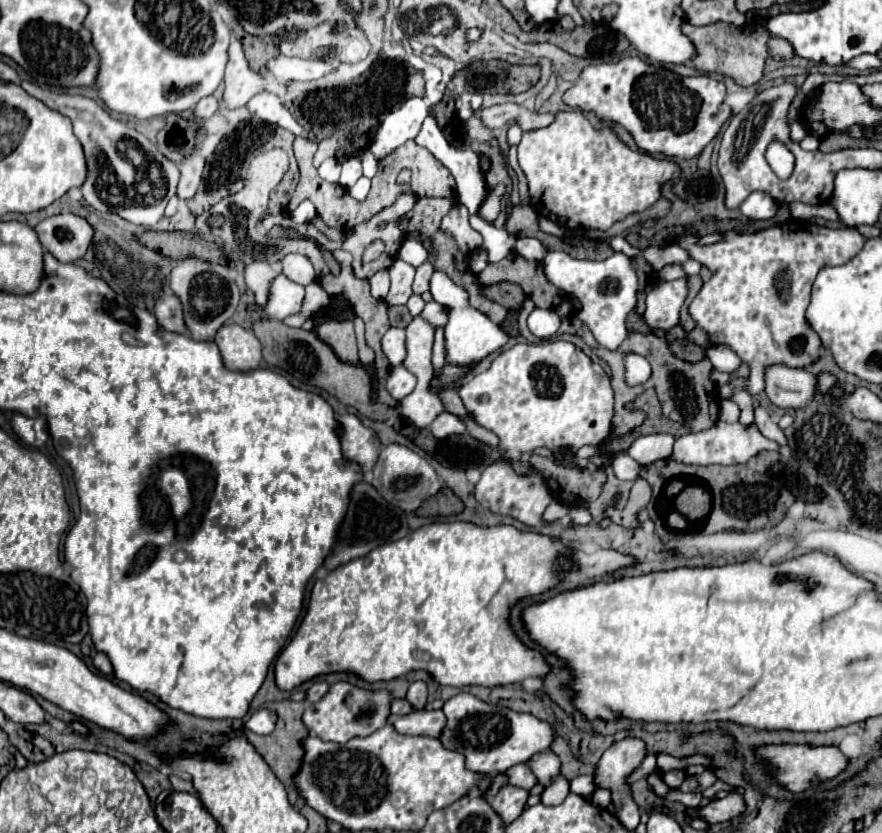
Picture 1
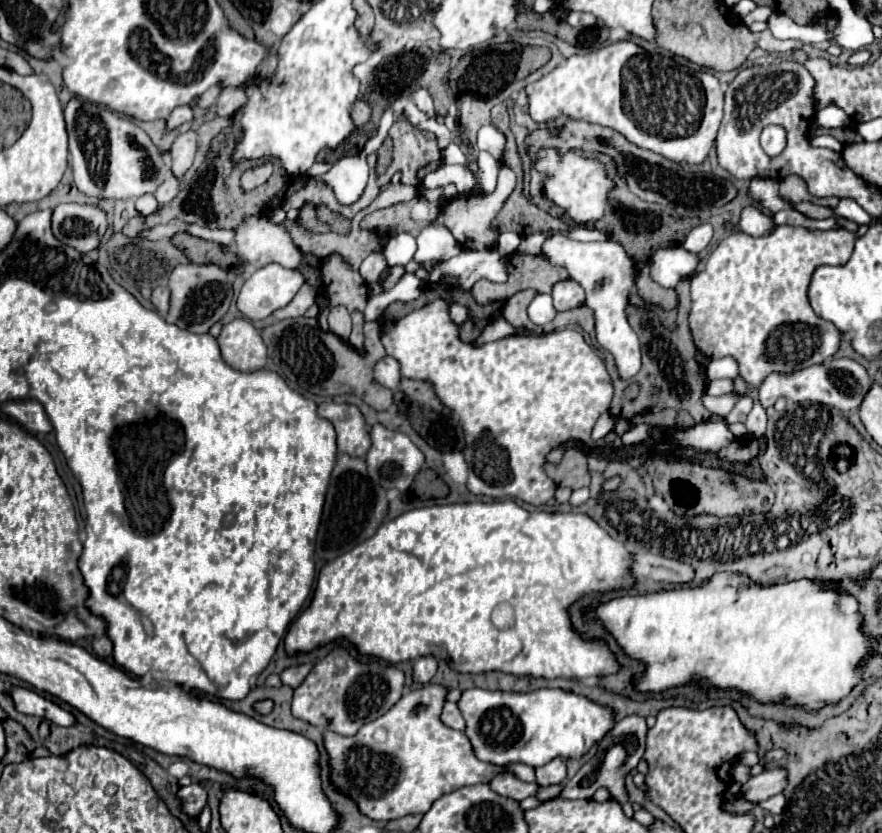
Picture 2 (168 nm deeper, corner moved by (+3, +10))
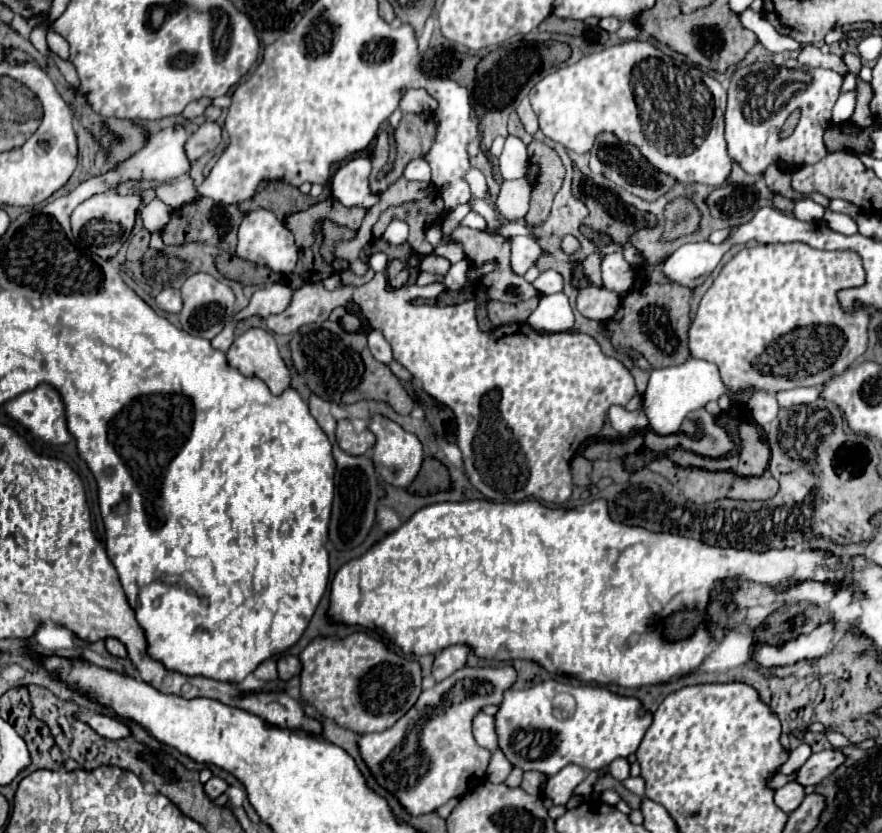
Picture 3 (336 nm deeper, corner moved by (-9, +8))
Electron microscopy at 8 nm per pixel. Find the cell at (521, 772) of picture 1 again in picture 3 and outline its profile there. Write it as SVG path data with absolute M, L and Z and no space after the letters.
M464 666L464 668L460 668L458 672L448 676L446 680L438 682L434 688L422 690L418 702L392 728L384 730L384 732L360 736L358 746L360 746L362 758L370 766L376 780L388 792L392 792L412 816L420 816L420 814L428 814L428 812L438 810L450 798L464 796L484 782L490 752L476 744L476 740L472 736L472 718L484 706L500 704L504 692L516 682L516 678L518 678L518 672L512 666L502 666L502 668Z

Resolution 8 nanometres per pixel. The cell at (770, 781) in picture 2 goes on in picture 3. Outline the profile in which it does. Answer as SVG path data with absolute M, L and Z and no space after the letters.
M822 750L818 754L812 754L808 762L798 770L796 782L800 782L802 786L818 784L844 762L846 762L846 754L840 750Z

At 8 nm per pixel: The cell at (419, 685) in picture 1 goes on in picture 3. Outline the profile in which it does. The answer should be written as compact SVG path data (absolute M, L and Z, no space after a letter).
M454 644L454 646L448 646L442 652L438 652L436 660L434 660L434 668L432 668L434 680L440 682L440 680L448 678L450 674L454 674L458 668L462 668L466 664L468 654L470 654L468 644Z

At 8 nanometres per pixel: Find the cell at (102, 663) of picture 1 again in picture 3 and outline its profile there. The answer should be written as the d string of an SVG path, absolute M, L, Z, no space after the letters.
M106 638L106 648L116 658L126 658L128 656L126 654L126 646L120 640L116 640L116 638Z

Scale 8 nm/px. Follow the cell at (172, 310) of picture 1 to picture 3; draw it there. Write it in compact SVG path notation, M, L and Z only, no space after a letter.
M164 288L158 296L156 296L156 306L162 312L170 312L170 314L178 314L182 310L182 298L180 292L174 288Z

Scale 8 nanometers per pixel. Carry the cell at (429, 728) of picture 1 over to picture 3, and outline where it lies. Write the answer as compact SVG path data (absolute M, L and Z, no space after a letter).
M480 712L474 718L474 738L482 748L488 748L490 752L498 750L498 734L494 728L494 716Z

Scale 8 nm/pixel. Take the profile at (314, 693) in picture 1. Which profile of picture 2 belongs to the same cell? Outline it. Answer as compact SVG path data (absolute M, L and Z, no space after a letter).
M302 664L302 666L294 666L294 668L288 668L280 674L282 682L292 686L292 688L298 688L302 684L302 678L306 678L306 674L310 674L312 670L312 664Z

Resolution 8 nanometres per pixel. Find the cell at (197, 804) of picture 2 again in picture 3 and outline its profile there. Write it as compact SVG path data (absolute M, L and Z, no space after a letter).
M212 776L212 778L204 784L204 790L206 790L206 794L208 794L210 798L218 798L220 794L226 792L226 788L228 788L226 780L222 780L222 778L218 778L218 776Z

